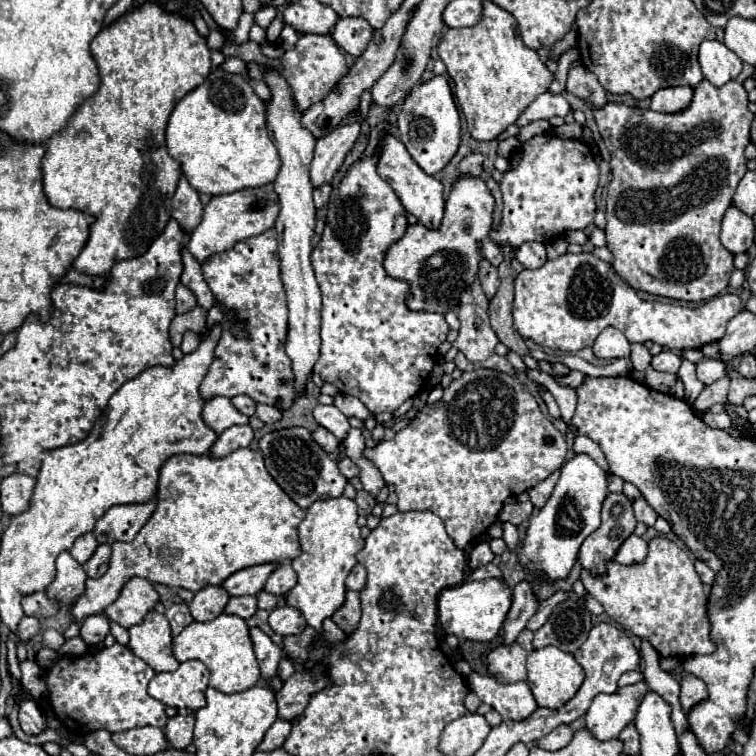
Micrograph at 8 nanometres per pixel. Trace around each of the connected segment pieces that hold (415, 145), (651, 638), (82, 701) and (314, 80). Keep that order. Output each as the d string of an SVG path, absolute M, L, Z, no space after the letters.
M437 75L425 83L421 83L417 89L413 87L401 107L397 125L399 125L397 137L407 147L413 161L427 175L439 173L451 161L451 157L457 153L459 137L461 137L459 111L457 111L447 77Z
M657 537L649 541L649 555L639 565L621 565L617 561L607 563L607 575L605 577L593 577L589 571L581 571L581 581L591 597L595 597L605 613L617 621L623 629L633 631L635 635L641 635L641 639L647 639L661 657L675 657L679 661L685 661L693 655L709 655L717 649L717 645L711 641L711 623L707 613L707 595L703 591L703 583L695 571L693 561L689 555L677 547L673 541L665 537Z
M115 643L113 647L83 657L59 657L53 667L47 669L45 683L51 707L61 725L69 733L85 737L95 729L107 729L111 733L143 725L163 729L167 723L165 705L147 693L147 685L153 677L155 671L143 659L133 655L129 647Z
M305 33L299 37L297 45L291 49L285 49L281 55L281 67L279 73L287 81L291 93L293 93L293 103L297 111L305 111L307 107L319 103L327 91L331 91L343 75L347 75L349 67L345 63L345 57L341 49L335 45L331 33L317 35L317 33Z

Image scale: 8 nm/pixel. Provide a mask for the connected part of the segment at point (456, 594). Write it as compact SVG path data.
M497 579L465 581L457 587L449 587L441 591L437 601L437 617L445 635L455 635L459 639L487 643L499 633L507 617L509 605L511 605L511 589L505 583Z

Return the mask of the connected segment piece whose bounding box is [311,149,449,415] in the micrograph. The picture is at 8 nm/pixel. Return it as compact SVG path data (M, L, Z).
M377 149L371 157L355 161L341 183L331 191L325 231L321 235L321 243L313 249L311 255L315 277L323 293L321 357L315 363L313 373L321 375L325 383L333 383L341 393L357 397L373 415L383 411L393 413L403 401L421 391L437 361L437 347L447 339L449 331L445 315L411 311L407 307L411 285L403 279L393 279L383 267L387 247L405 235L409 223L407 211L399 197L377 173L379 155L381 149Z

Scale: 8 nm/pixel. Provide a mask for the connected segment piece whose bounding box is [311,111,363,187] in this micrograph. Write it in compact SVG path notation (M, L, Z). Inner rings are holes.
M355 111L345 125L337 127L327 137L317 141L315 157L311 163L311 181L315 187L333 179L335 171L341 167L345 155L351 151L361 133L361 121L363 119L359 111Z

